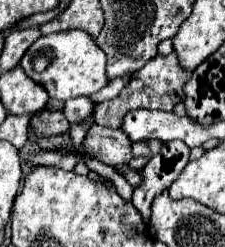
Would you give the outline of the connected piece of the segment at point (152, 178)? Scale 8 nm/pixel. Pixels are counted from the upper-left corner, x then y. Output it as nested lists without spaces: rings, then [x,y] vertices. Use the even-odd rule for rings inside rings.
[[[165,142],[159,150],[159,154],[155,154],[147,166],[143,168],[143,182],[141,186],[137,186],[133,190],[133,206],[139,210],[139,214],[143,214],[143,222],[149,224],[151,218],[151,202],[153,198],[171,186],[173,180],[177,180],[177,176],[181,174],[181,170],[187,166],[189,162],[189,146],[187,144],[173,144]]]

